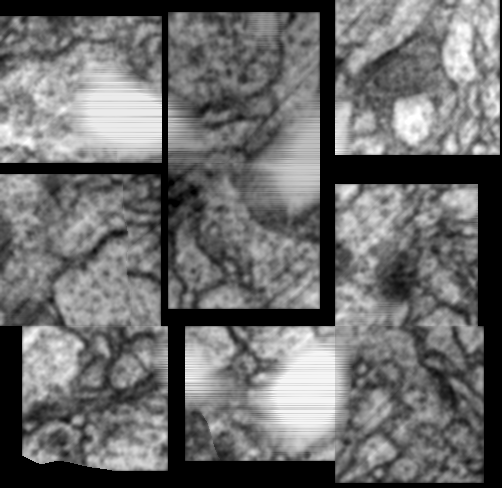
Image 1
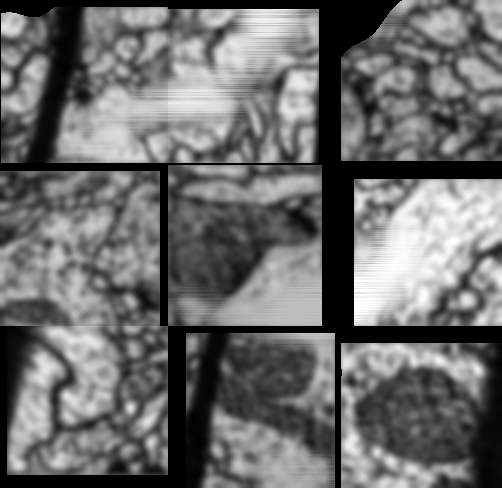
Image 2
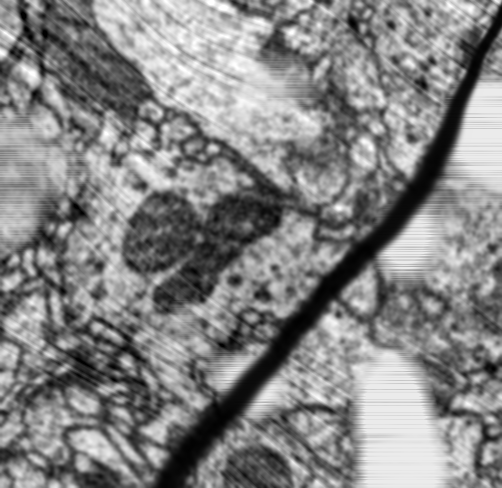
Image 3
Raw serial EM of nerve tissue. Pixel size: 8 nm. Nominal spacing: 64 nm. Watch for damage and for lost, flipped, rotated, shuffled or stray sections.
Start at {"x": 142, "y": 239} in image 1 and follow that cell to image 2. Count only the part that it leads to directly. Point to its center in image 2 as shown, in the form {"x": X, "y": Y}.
{"x": 93, "y": 356}

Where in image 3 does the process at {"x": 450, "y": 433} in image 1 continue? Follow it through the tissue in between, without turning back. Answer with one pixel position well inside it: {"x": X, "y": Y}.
{"x": 14, "y": 430}

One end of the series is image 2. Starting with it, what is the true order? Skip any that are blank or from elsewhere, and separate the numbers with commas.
2, 3, 1

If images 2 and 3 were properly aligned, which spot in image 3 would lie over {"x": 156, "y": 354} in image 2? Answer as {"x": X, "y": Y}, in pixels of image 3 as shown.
{"x": 372, "y": 218}

